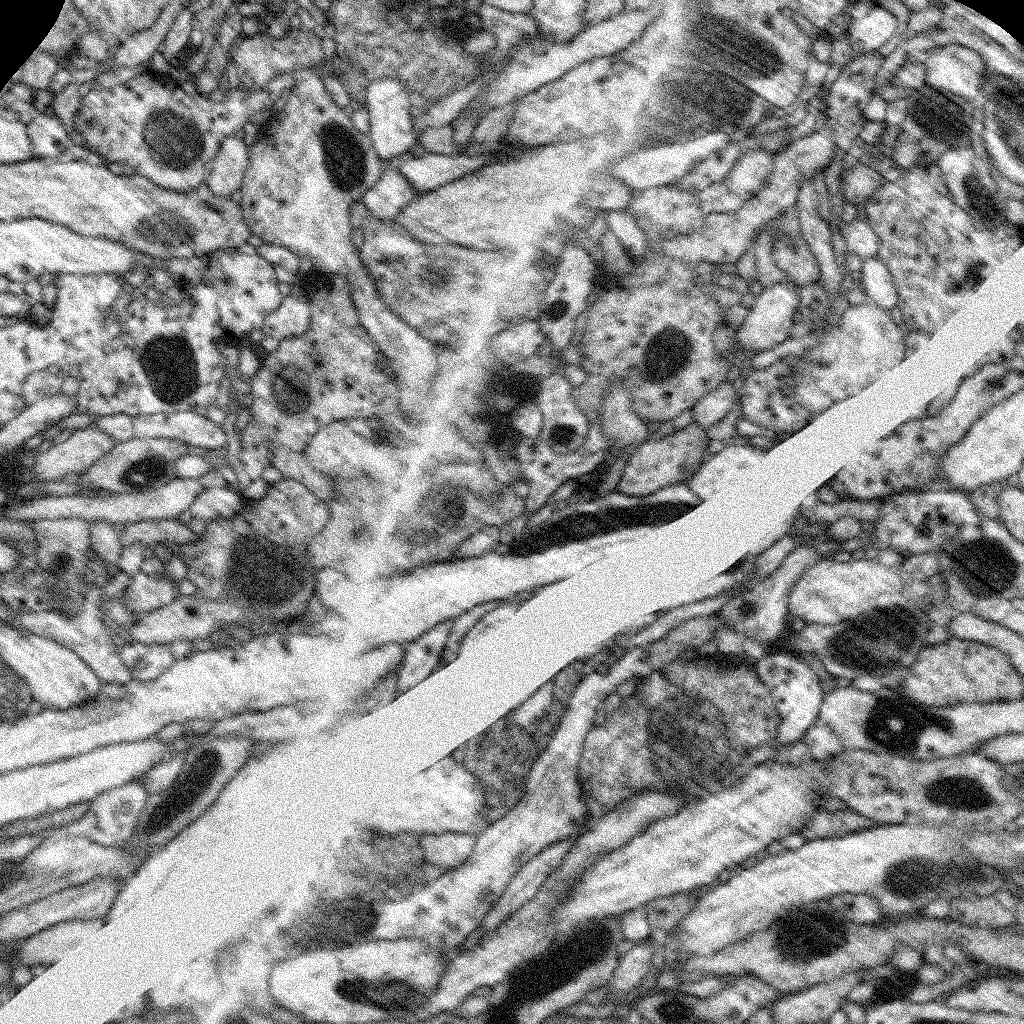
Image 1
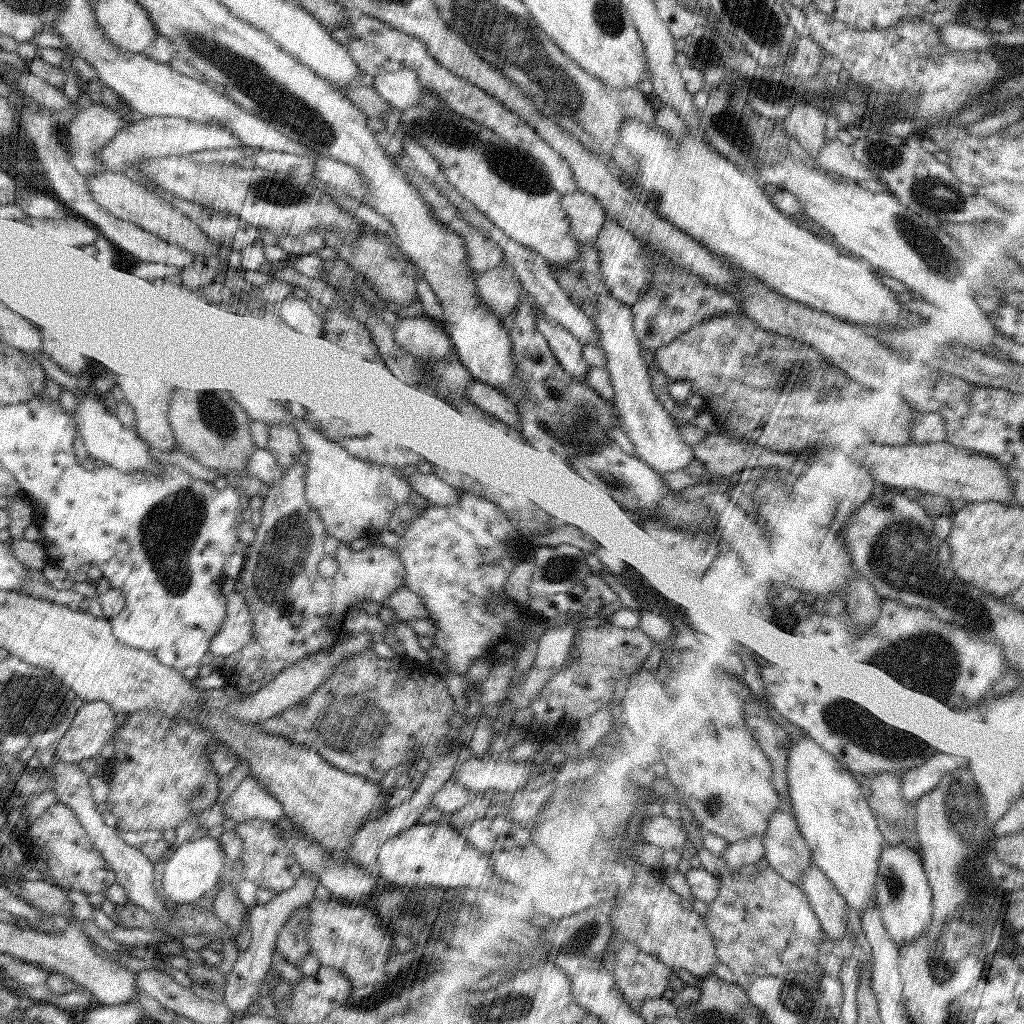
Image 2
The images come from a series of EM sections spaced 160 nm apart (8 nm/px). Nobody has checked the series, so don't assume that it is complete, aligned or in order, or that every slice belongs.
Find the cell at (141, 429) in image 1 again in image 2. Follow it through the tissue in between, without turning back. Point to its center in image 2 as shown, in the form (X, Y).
(259, 463)

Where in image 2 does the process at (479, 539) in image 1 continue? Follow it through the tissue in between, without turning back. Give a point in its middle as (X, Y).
(488, 400)

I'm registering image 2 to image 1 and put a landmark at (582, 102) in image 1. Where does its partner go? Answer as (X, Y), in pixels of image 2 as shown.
(350, 944)

